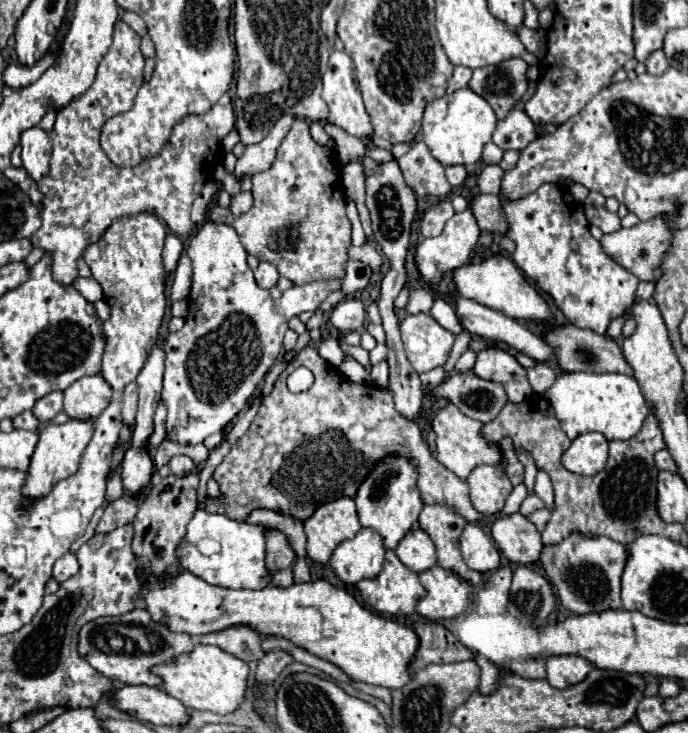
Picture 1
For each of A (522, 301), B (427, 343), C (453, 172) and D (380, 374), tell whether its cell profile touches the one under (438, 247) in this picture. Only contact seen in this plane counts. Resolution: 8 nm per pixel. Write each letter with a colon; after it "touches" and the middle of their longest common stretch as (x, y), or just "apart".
A: touches (461, 265)
B: apart
C: apart
D: apart

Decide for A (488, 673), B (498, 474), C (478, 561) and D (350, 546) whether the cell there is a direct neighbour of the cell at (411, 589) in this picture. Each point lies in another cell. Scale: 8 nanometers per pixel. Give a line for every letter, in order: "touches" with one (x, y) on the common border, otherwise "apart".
A: apart
B: apart
C: apart
D: touches (375, 575)

